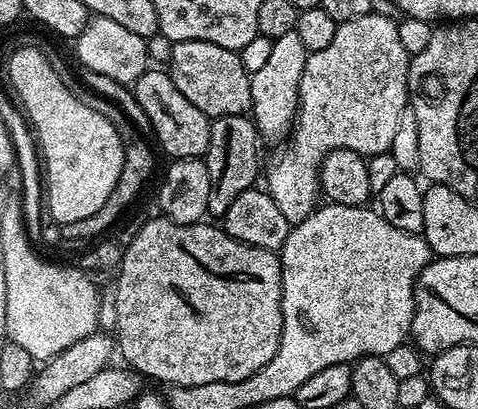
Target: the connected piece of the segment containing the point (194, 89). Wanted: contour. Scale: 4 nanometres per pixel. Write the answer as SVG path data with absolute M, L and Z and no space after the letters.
M207 41L174 43L167 70L175 81L175 89L210 120L224 115L243 115L251 108L251 72L243 69L238 52L223 49L223 45L211 45Z

